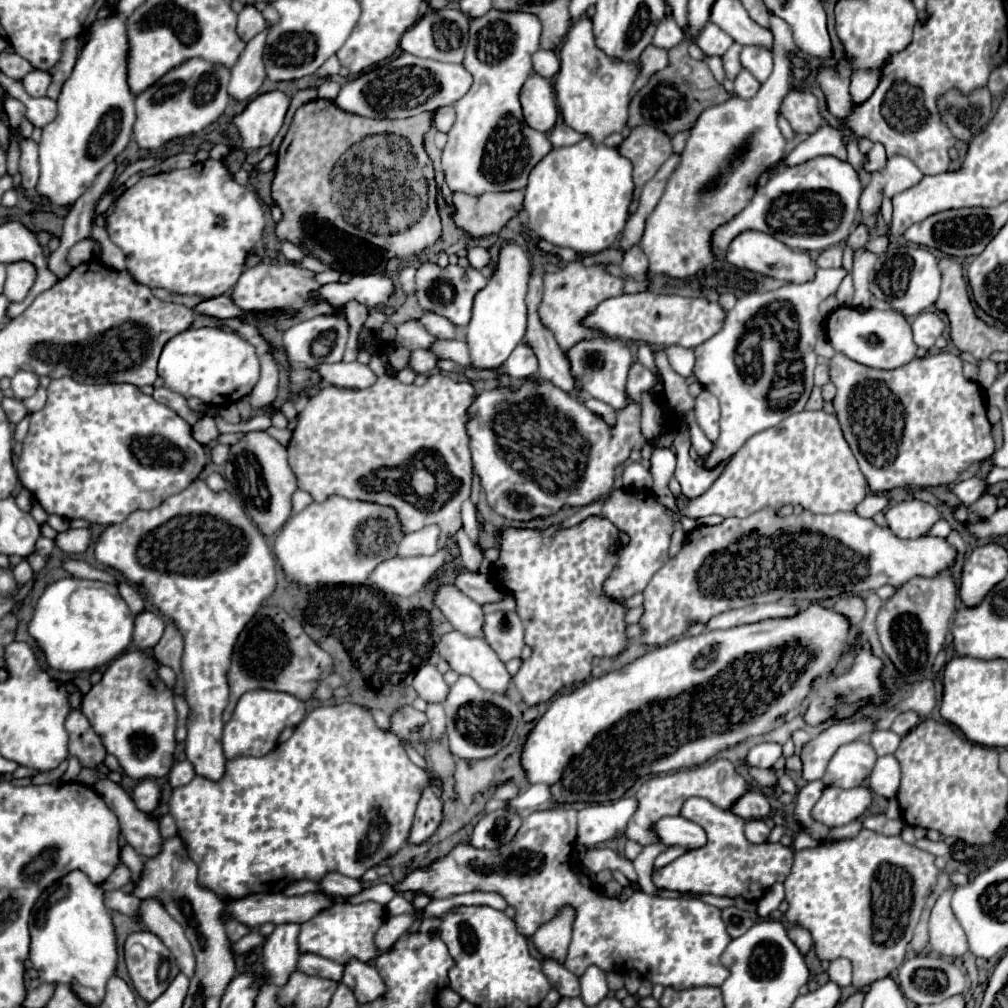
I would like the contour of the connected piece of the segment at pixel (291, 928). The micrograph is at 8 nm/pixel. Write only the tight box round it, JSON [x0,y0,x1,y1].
[262,924,300,986]

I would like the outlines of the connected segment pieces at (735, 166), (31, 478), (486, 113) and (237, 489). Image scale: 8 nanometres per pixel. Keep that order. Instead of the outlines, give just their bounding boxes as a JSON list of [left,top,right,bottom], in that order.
[[640,16,796,278],[16,376,206,526],[442,10,552,196],[224,432,298,536]]

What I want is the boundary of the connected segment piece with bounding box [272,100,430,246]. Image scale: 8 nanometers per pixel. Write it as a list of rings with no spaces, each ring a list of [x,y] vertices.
[[[312,100],[304,106],[300,106],[294,114],[292,126],[284,136],[284,142],[278,150],[278,162],[276,162],[276,178],[272,184],[272,198],[284,212],[284,226],[286,230],[276,230],[280,240],[290,240],[292,244],[302,244],[302,230],[300,222],[310,212],[310,216],[326,218],[336,228],[346,230],[348,234],[360,236],[364,240],[370,240],[368,232],[360,232],[358,228],[346,224],[342,218],[340,208],[332,202],[332,186],[330,186],[330,172],[334,164],[342,158],[342,154],[356,142],[360,142],[364,136],[370,134],[400,134],[404,136],[412,148],[418,160],[430,160],[424,150],[424,132],[426,122],[420,118],[406,118],[406,120],[376,120],[376,118],[364,118],[356,114],[348,114],[340,110],[330,100]]]

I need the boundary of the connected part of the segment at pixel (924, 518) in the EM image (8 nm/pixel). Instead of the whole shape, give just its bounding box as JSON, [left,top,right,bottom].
[884,498,940,538]

